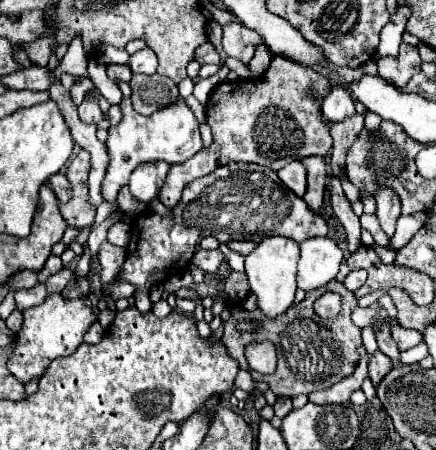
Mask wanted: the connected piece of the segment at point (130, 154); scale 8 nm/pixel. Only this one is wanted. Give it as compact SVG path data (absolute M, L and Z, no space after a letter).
M123 99L121 109L123 109L123 119L117 127L109 127L109 137L105 143L109 149L109 159L111 159L105 181L103 181L103 199L107 201L117 199L119 189L127 185L129 175L137 165L147 163L147 161L167 161L171 165L183 163L185 159L193 157L197 151L203 149L199 123L183 99L155 111L149 117L139 115L131 107L129 99Z

